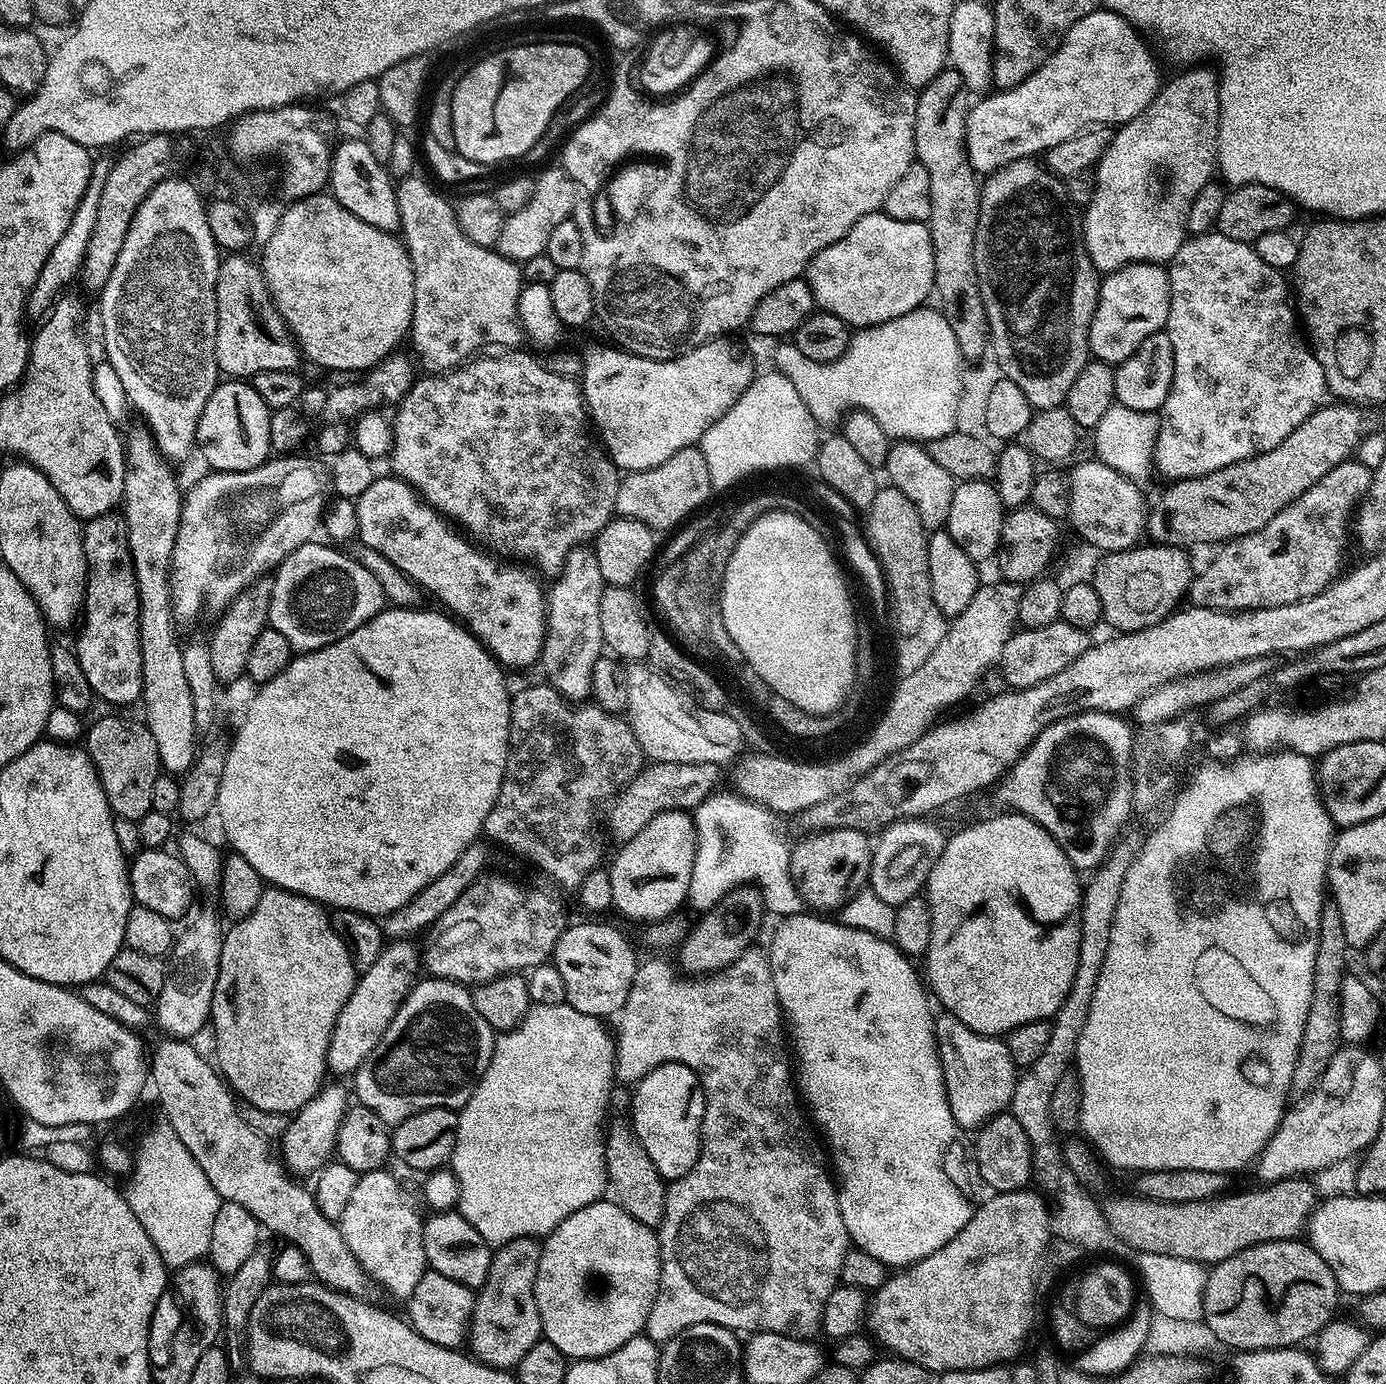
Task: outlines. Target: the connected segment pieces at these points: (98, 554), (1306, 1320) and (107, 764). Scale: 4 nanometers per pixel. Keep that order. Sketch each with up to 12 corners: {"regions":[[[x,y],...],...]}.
{"regions":[[[128,524],[83,525],[88,581],[74,651],[93,693],[144,691]],[[1300,1238],[1211,1265],[1204,1314],[1225,1349],[1303,1345],[1340,1287]],[[104,716],[86,751],[113,816],[152,811],[162,769],[147,724]]]}

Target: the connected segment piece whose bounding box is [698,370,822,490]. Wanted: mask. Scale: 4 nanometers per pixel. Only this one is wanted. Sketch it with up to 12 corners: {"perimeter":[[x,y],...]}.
{"perimeter":[[757,375],[698,447],[713,489],[811,465],[822,439],[790,378]]}

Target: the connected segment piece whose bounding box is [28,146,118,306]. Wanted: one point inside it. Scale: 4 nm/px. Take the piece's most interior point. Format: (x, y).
(63, 265)

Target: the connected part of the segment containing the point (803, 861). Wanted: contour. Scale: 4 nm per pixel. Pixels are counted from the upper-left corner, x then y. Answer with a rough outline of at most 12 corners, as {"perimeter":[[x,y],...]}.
{"perimeter":[[825,828],[793,847],[809,909],[832,914],[874,868],[867,831]]}

